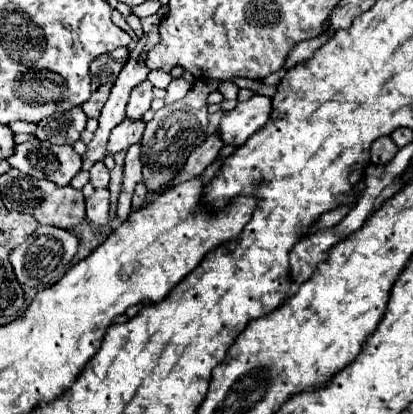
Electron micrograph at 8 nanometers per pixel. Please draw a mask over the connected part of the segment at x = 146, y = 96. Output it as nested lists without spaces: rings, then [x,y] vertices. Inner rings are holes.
[[[146,79],[142,81],[140,85],[136,85],[130,93],[130,101],[128,101],[128,107],[126,107],[126,115],[132,117],[132,119],[142,119],[144,111],[150,109],[150,103],[154,99],[154,93],[152,93],[152,83]]]

